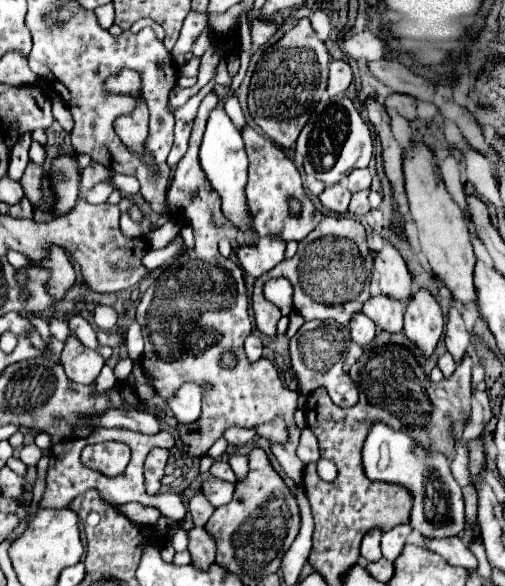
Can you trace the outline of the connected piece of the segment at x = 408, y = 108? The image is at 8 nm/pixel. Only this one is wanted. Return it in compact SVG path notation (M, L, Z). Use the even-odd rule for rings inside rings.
M394 93L388 97L386 101L386 107L392 107L396 109L402 117L406 117L408 121L414 121L418 115L416 115L416 107L418 107L418 101L410 95L400 95L400 93Z

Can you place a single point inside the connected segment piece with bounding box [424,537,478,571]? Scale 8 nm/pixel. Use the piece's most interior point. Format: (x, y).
(455, 551)

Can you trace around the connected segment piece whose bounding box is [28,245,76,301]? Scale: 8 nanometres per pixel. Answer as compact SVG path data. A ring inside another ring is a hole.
M52 245L50 251L46 253L46 259L42 259L42 261L28 259L28 261L32 267L42 267L50 273L50 277L46 281L46 291L56 301L62 301L66 297L66 293L72 289L74 279L76 279L76 273L74 273L72 263L68 261L68 255L62 253L62 249Z

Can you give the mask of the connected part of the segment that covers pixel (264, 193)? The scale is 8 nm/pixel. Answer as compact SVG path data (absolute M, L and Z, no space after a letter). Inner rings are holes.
M246 127L242 131L242 139L246 145L248 159L250 159L246 197L248 197L252 215L254 215L254 225L256 225L258 235L260 237L280 235L284 241L292 241L292 239L302 241L318 225L318 221L322 219L322 213L312 203L312 199L306 195L298 169L278 145L274 145L270 139L256 133L252 127ZM290 199L296 199L300 203L298 213L290 209Z

